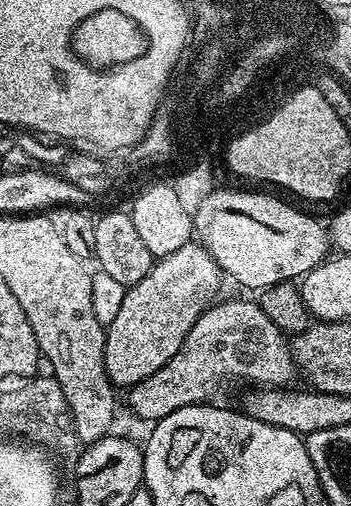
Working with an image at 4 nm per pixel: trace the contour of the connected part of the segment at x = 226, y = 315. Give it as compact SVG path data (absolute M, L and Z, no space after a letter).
M233 300L210 305L195 320L191 332L183 340L179 352L159 368L147 380L128 387L130 411L150 414L154 420L171 416L184 406L204 403L205 398L217 382L224 378L241 377L254 387L275 386L285 388L290 385L299 371L293 361L292 349L280 328L267 318L267 313L256 301Z

